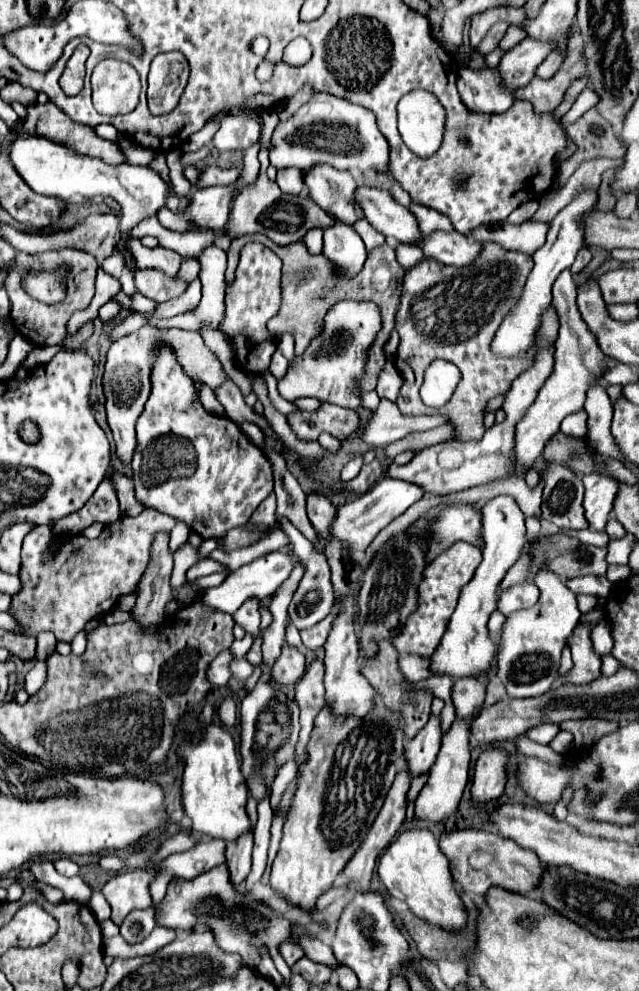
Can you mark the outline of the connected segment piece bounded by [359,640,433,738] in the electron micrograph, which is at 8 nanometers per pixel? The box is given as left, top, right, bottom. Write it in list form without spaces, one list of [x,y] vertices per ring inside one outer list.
[[[381,640],[379,642],[379,652],[373,658],[361,658],[359,670],[369,680],[369,684],[383,696],[383,704],[391,712],[401,714],[403,732],[405,732],[405,736],[413,738],[427,724],[427,720],[431,716],[431,700],[433,700],[433,696],[429,692],[413,692],[413,690],[407,688],[407,680],[403,678],[403,674],[397,668],[397,650],[393,650],[391,640]]]

